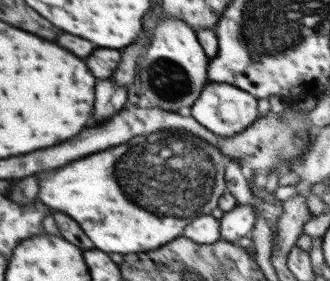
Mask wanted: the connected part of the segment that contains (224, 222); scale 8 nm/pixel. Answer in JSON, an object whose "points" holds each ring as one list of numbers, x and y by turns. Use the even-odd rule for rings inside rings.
{"points":[[248,204,237,205,224,212,220,219,221,239,237,243,241,237,250,236,256,218,254,207]]}

